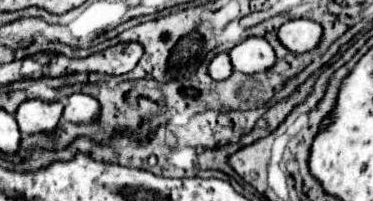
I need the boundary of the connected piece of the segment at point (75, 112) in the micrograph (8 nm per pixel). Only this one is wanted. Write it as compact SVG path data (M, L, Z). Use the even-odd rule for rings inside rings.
M71 94L63 108L63 120L75 124L89 124L99 116L99 102L87 94Z

